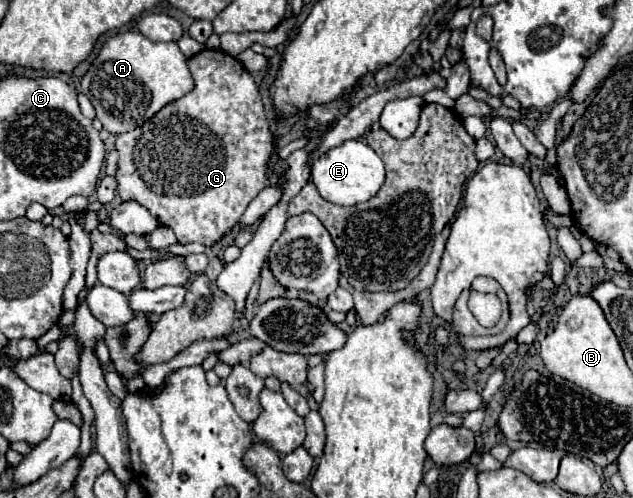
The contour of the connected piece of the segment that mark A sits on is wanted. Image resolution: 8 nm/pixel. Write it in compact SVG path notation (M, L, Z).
M120 32L110 36L100 54L82 76L82 92L96 108L96 118L110 134L124 134L150 120L168 102L192 90L192 74L176 42L152 42L140 32Z

